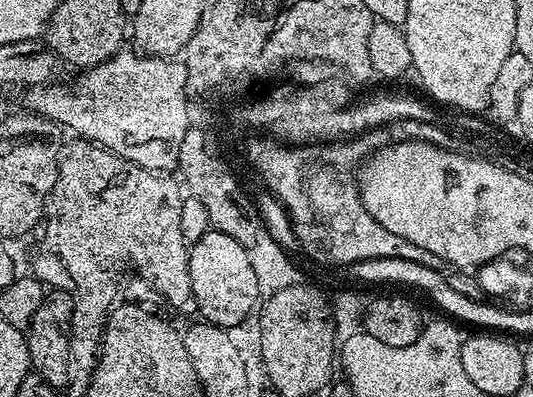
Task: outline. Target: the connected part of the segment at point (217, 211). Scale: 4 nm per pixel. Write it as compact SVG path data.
M188 128L185 139L181 142L181 155L177 166L178 176L186 192L201 199L202 206L209 213L210 228L230 235L231 238L237 239L237 243L241 243L241 247L245 247L245 255L249 255L249 263L253 267L253 272L257 274L260 294L270 295L290 285L300 284L299 269L291 262L292 254L283 249L281 243L273 239L273 235L269 235L259 214L258 204L235 178L236 170L226 161L227 166L214 153L214 149L215 145L207 138L205 130Z

